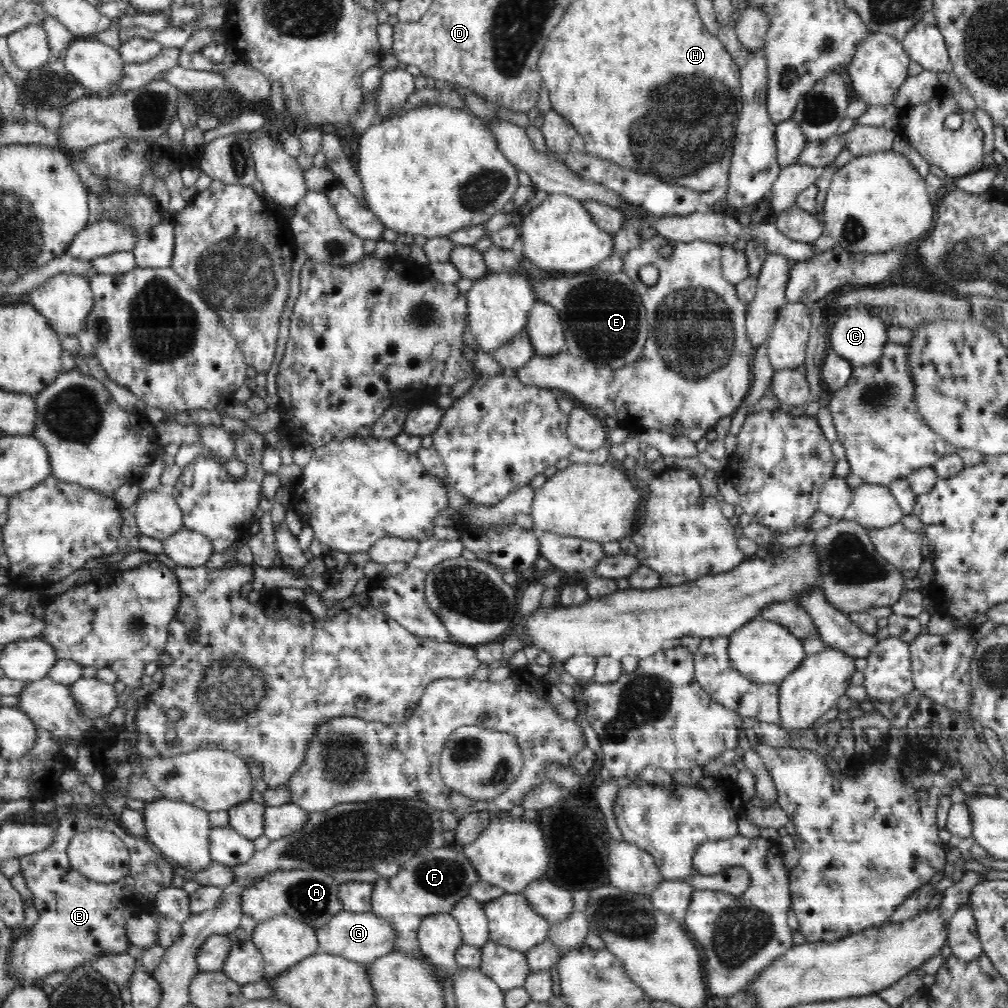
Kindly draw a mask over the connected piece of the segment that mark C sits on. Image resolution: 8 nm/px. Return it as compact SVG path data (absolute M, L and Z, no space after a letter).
M856 304L843 310L844 312L840 312L838 320L834 323L832 331L829 332L831 349L851 362L853 367L875 363L883 353L884 345L888 344L886 336L888 326L875 313L875 308L869 304Z

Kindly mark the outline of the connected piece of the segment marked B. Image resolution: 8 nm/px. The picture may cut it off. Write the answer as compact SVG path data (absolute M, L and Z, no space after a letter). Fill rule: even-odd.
M87 813L67 814L55 828L53 843L34 854L19 857L19 873L33 894L38 911L36 924L25 935L16 934L8 953L8 969L20 985L34 984L55 972L71 973L92 962L100 953L126 953L130 946L126 922L156 910L155 898L160 890L172 886L175 874L172 862L144 836L132 836L114 821L101 821ZM99 823L123 840L129 848L129 875L116 882L93 882L72 868L67 857L70 839L78 832Z

